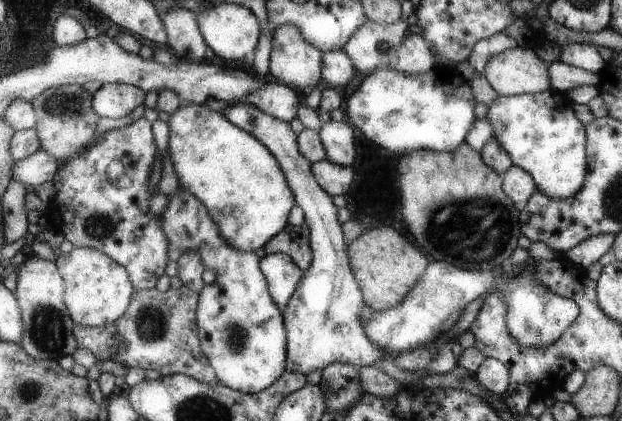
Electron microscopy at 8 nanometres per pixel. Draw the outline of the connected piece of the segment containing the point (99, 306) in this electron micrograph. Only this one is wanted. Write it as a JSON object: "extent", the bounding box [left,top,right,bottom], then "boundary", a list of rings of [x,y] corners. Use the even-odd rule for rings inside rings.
{"extent":[54,248,137,326],"boundary":[[[74,248],[69,253],[58,253],[54,261],[64,278],[65,305],[68,306],[69,317],[73,318],[76,325],[107,326],[127,312],[137,291],[125,266],[104,253],[89,248]]]}

